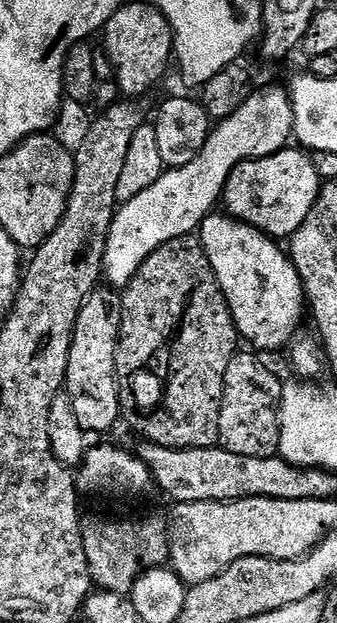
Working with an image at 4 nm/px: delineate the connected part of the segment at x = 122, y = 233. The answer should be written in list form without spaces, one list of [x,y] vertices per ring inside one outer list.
[[[258,86],[236,113],[231,113],[231,117],[220,120],[210,130],[207,145],[203,145],[203,149],[199,149],[199,157],[195,157],[195,161],[191,161],[191,165],[165,170],[159,177],[159,181],[155,181],[155,185],[143,189],[143,193],[139,193],[139,197],[131,197],[131,201],[118,206],[117,214],[113,216],[113,224],[105,242],[104,282],[114,289],[126,288],[135,277],[137,270],[160,246],[166,245],[175,238],[194,234],[204,219],[214,214],[216,207],[213,206],[216,203],[218,206],[222,202],[225,183],[229,179],[230,173],[239,164],[252,159],[271,157],[275,153],[286,150],[293,138],[293,99],[290,98],[288,90],[284,86],[282,88]]]

